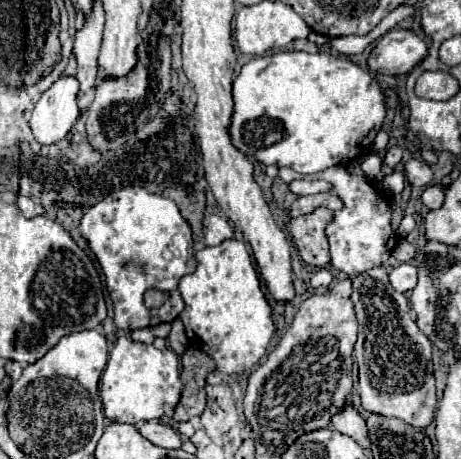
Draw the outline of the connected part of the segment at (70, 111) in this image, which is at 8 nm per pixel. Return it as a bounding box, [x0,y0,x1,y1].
[30,74,80,144]

